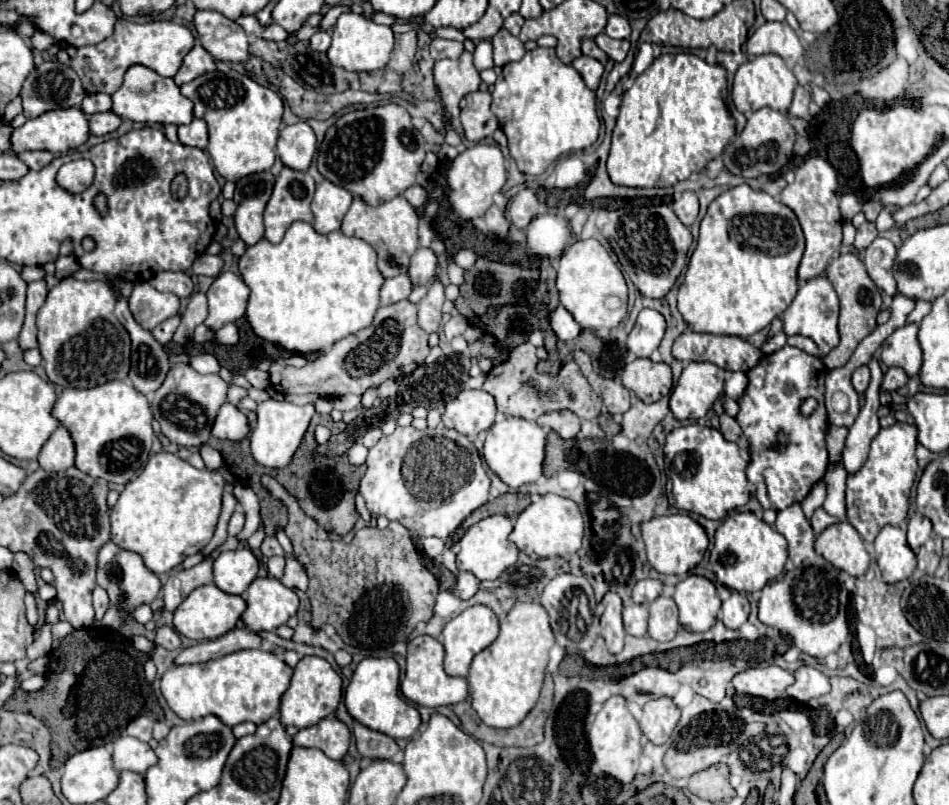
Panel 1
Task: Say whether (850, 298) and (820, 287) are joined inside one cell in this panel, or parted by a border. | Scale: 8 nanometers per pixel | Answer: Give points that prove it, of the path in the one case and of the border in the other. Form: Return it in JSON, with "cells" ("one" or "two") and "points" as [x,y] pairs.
{"cells":"two","points":[[823,359],[840,342],[838,331],[840,300],[825,274]]}

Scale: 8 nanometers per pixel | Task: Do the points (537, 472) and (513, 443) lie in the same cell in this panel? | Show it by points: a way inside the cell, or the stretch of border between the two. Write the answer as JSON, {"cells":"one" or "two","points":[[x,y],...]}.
{"cells":"one","points":[[527,458]]}

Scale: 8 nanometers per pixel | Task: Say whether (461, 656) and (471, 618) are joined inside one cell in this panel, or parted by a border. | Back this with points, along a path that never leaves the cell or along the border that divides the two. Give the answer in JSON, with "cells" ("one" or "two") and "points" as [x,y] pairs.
{"cells":"one","points":[[471,637]]}

